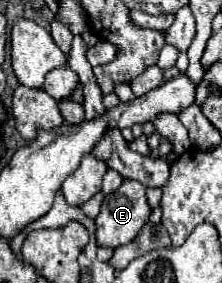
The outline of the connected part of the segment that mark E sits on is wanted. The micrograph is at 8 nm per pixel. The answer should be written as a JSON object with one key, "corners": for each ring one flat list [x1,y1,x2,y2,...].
{"corners":[[123,179,121,187,111,193,109,197,105,197,101,211,95,219,97,225,97,245,101,247,119,247,119,245,127,245,129,241,133,241,133,237,137,237,137,233,141,231,141,227,149,221,149,205,147,205,147,197,145,197,145,187,139,181,131,181,131,179]]}

